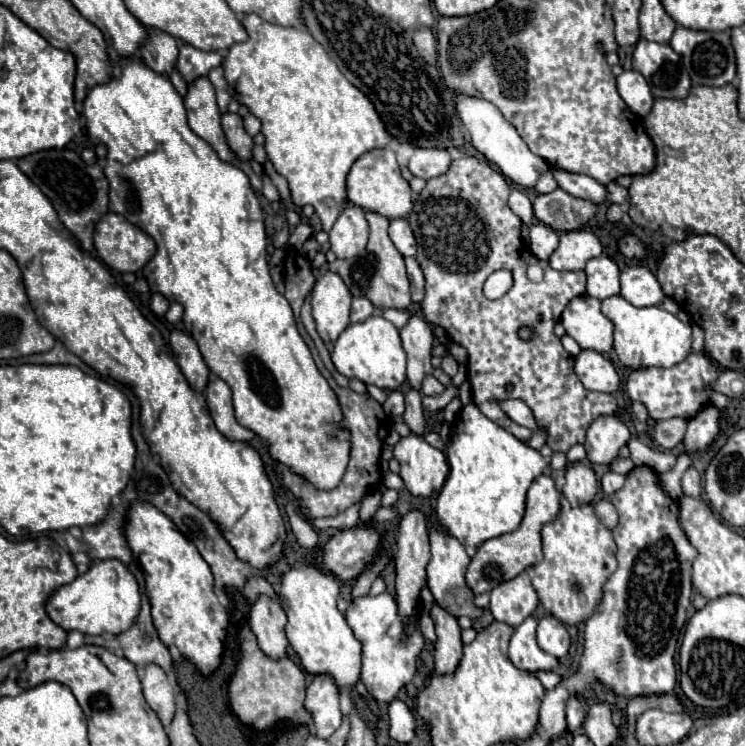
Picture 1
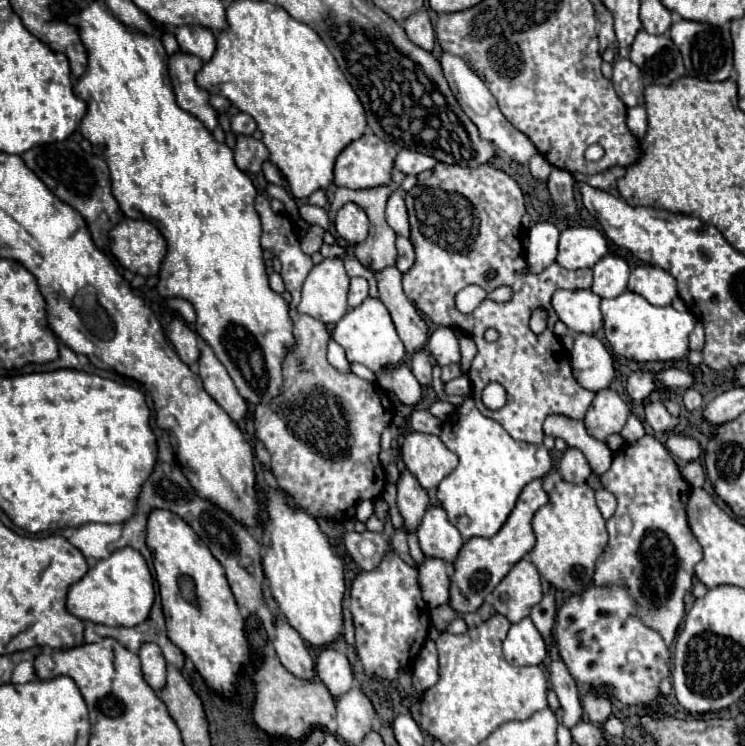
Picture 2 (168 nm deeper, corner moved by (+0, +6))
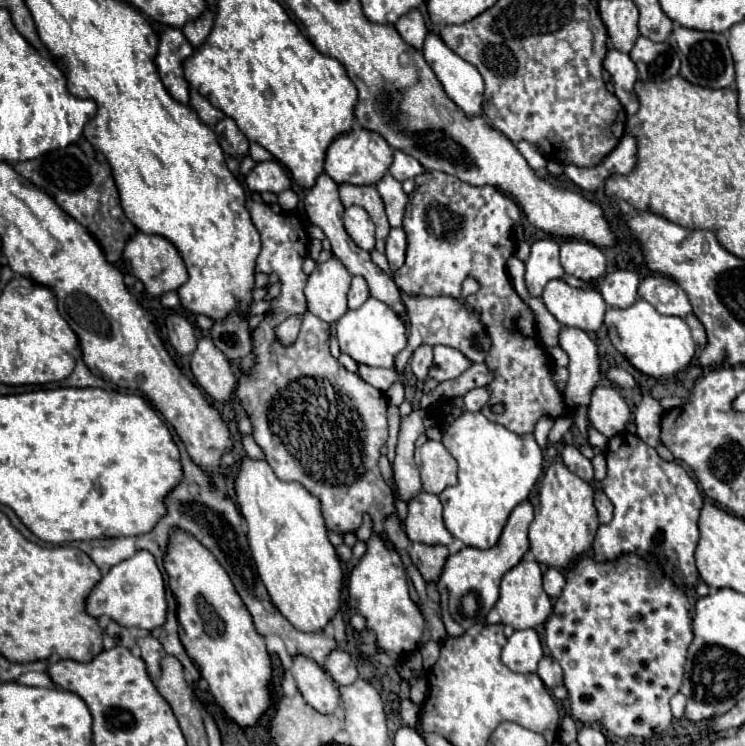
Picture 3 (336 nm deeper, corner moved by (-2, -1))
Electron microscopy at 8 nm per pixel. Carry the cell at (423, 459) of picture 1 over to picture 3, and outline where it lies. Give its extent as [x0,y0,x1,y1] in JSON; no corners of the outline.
[415,440,457,494]

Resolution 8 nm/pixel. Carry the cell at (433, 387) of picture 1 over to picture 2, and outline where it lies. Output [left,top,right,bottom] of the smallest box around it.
[411,351,433,387]

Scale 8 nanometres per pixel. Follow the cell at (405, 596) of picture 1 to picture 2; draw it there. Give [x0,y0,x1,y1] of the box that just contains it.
[397,471,429,533]

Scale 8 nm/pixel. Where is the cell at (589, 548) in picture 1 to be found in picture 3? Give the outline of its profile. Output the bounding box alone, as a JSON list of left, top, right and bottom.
[529,460,599,568]

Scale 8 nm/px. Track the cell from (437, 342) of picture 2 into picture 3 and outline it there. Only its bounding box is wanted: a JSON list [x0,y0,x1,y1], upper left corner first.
[429,346,473,384]

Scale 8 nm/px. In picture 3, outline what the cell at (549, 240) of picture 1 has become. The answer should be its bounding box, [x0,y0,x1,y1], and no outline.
[525,238,563,296]

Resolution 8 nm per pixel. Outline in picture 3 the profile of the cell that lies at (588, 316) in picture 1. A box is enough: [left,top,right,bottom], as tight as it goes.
[541,280,607,332]

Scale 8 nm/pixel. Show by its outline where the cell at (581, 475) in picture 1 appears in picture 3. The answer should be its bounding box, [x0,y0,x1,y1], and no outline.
[561,444,594,482]

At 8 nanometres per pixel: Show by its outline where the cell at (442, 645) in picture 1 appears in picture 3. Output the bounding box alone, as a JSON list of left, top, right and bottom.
[409,542,449,582]

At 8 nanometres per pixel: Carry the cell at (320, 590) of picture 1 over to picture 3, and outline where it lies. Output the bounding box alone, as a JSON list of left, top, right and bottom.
[235,456,341,632]

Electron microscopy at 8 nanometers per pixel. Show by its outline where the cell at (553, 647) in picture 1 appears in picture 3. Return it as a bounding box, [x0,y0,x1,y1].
[543,568,565,598]

